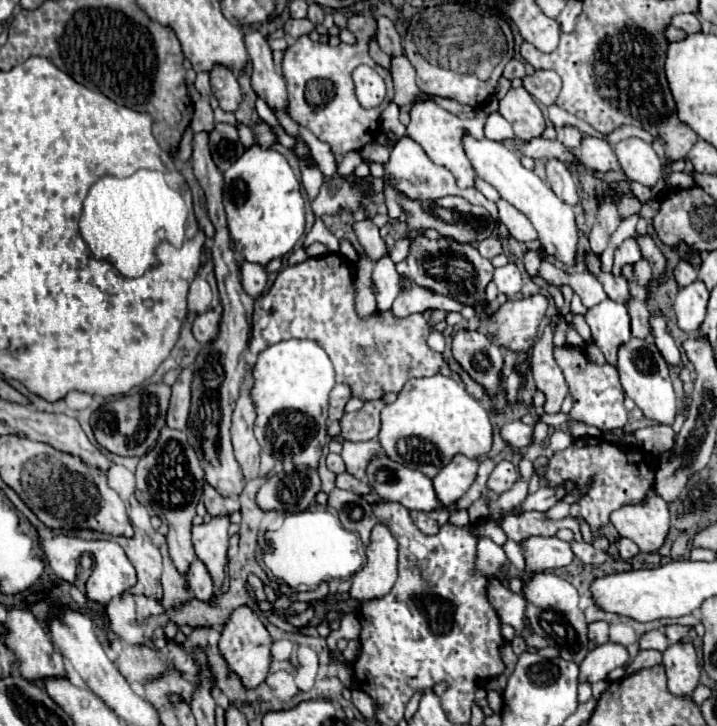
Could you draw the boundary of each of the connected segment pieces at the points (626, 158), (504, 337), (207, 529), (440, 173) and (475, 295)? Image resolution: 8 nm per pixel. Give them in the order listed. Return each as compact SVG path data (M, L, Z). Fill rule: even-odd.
M628 137L614 145L614 153L630 181L638 181L646 187L654 187L658 183L662 161L650 143L638 137Z
M532 295L520 301L508 301L504 303L492 321L484 321L484 327L488 333L498 335L498 345L520 351L530 351L532 339L536 335L538 323L544 319L548 309L548 297L546 295Z
M218 515L212 517L210 523L192 527L192 545L196 557L206 565L216 587L220 587L224 581L226 551L228 551L228 537L230 537L228 527L230 527L228 515Z
M402 137L402 139L396 141L396 145L392 147L392 153L390 153L390 159L384 163L384 175L386 175L388 183L392 183L396 189L400 189L410 199L424 201L424 199L440 199L440 197L446 197L446 195L460 195L460 197L468 199L472 205L484 205L492 213L492 217L498 217L496 205L492 201L488 201L476 189L460 189L456 185L454 175L446 167L434 165L428 159L428 155L424 153L424 149L416 141L412 141L410 137Z
M408 229L406 237L410 239L410 253L406 257L406 265L398 267L398 273L410 279L412 283L430 289L434 293L446 295L460 305L468 305L476 311L480 317L492 317L494 311L490 309L490 303L486 299L486 287L492 281L494 267L490 259L482 259L480 253L472 245L456 243L454 239L442 237L438 241L428 239L424 235L424 229Z

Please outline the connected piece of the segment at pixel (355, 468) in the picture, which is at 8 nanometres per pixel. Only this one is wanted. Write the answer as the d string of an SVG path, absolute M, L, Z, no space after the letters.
M370 439L370 441L346 441L344 449L342 449L342 459L346 463L346 471L352 473L354 477L366 479L366 467L368 463L382 455L384 449L380 447L378 439Z

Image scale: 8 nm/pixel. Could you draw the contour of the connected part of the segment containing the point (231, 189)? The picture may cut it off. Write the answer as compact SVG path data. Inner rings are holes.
M254 143L250 149L244 151L244 155L228 169L224 171L224 209L228 217L228 229L230 237L236 243L236 253L250 263L266 265L276 257L284 257L294 249L294 245L300 241L304 233L304 199L300 195L300 183L294 177L286 157L278 153L276 149L264 149L258 143Z

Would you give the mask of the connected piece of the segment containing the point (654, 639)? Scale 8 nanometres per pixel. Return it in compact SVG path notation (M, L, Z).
M652 629L652 631L648 631L640 639L640 649L658 649L658 651L664 651L666 647L668 647L668 637L660 629Z

